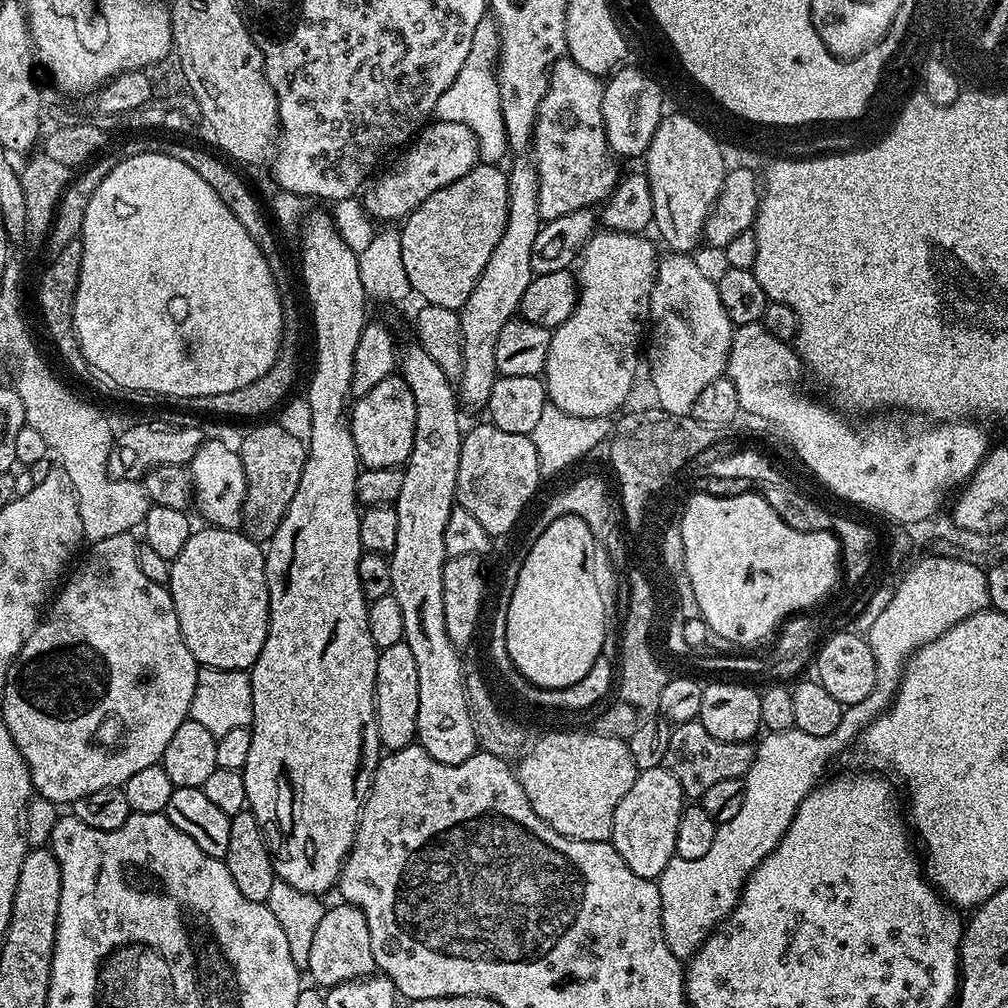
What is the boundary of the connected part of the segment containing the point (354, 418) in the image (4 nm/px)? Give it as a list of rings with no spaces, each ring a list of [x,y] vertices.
[[[398,374],[387,376],[359,397],[350,412],[352,437],[364,468],[398,468],[407,464],[414,446],[416,407],[410,386]]]

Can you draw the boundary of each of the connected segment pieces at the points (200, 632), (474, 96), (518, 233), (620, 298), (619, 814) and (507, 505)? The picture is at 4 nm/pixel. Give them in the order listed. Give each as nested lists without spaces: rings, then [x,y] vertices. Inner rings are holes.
[[[200,526],[182,546],[182,554],[170,562],[168,593],[172,596],[174,610],[178,614],[178,626],[182,626],[182,638],[190,646],[197,665],[218,670],[245,671],[262,654],[268,633],[268,587],[264,569],[265,549],[257,541],[234,528]]]
[[[485,18],[482,22],[478,22],[478,30],[474,30],[474,42],[470,42],[470,54],[466,54],[466,62],[462,62],[458,78],[454,78],[454,82],[450,82],[450,90],[446,90],[442,98],[438,98],[434,113],[436,120],[458,122],[469,128],[476,135],[480,147],[480,160],[486,164],[496,164],[510,152],[506,138],[506,122],[500,109],[500,87],[496,81],[499,59],[500,31],[495,20]]]
[[[531,159],[516,160],[512,168],[507,169],[508,189],[510,190],[510,206],[506,218],[506,230],[502,230],[502,238],[498,238],[498,246],[494,246],[494,254],[490,254],[490,262],[486,262],[486,270],[478,278],[474,290],[470,290],[470,298],[458,309],[462,322],[462,374],[458,381],[458,399],[465,409],[483,413],[488,406],[490,390],[494,390],[494,382],[498,375],[494,362],[494,346],[498,342],[498,334],[502,334],[502,326],[510,322],[520,311],[522,294],[526,294],[526,286],[530,286],[533,278],[531,270],[531,254],[534,240],[542,225],[538,210],[538,190],[540,179],[536,173],[536,165]]]
[[[600,230],[584,245],[578,260],[580,272],[578,271],[576,305],[566,322],[551,329],[552,341],[542,373],[549,401],[566,414],[582,418],[600,418],[600,400],[608,400],[608,396],[612,396],[612,388],[600,386],[602,380],[606,376],[612,378],[612,364],[620,364],[624,360],[626,348],[630,350],[634,342],[642,342],[645,339],[646,325],[650,320],[650,294],[656,281],[658,263],[658,251],[656,252],[655,246],[647,240],[648,238],[647,235],[634,232]]]
[[[663,766],[640,772],[634,786],[626,790],[626,798],[618,802],[614,810],[614,826],[610,843],[622,854],[622,862],[634,870],[636,876],[656,880],[666,870],[666,862],[676,855],[678,822],[686,807],[684,791],[678,786],[678,778]]]
[[[491,422],[464,432],[458,458],[456,503],[465,508],[493,538],[504,536],[520,520],[542,481],[538,453],[531,435],[510,434]]]

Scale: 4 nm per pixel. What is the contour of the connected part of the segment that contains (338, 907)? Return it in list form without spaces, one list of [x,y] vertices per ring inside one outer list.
[[[336,902],[325,911],[314,942],[310,942],[310,958],[306,969],[312,975],[311,983],[327,990],[351,980],[363,980],[377,971],[374,953],[370,950],[370,930],[366,926],[366,914],[352,904]]]

